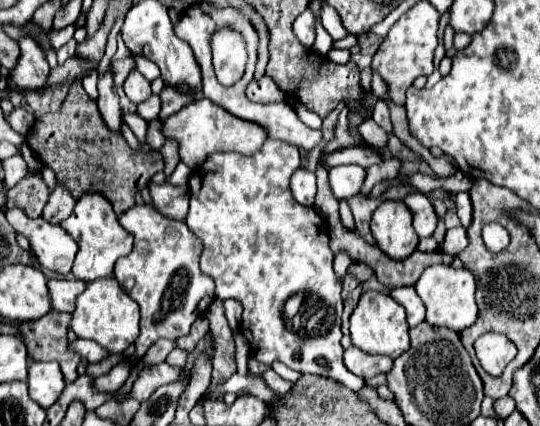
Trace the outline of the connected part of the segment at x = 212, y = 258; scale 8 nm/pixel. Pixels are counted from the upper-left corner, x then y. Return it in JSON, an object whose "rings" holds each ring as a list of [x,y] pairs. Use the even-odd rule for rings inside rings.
{"rings":[[[267,140],[265,144],[263,144],[263,148],[257,152],[257,154],[253,154],[253,156],[243,156],[243,154],[237,154],[237,152],[217,152],[217,154],[211,154],[207,160],[205,160],[205,164],[201,166],[201,172],[203,172],[203,176],[191,176],[189,178],[189,190],[191,190],[191,208],[189,208],[189,214],[187,214],[187,220],[185,220],[185,224],[191,228],[191,232],[195,234],[195,236],[199,236],[201,240],[203,240],[203,254],[201,254],[201,270],[203,270],[203,274],[209,274],[213,280],[215,280],[215,294],[217,294],[217,298],[219,300],[227,300],[227,298],[235,298],[235,300],[239,300],[241,304],[243,304],[243,320],[241,320],[241,326],[239,326],[239,330],[243,332],[243,336],[247,338],[247,342],[249,342],[249,346],[251,346],[251,354],[253,354],[253,358],[257,358],[261,364],[267,364],[267,366],[271,366],[273,362],[283,362],[285,366],[289,366],[289,368],[293,368],[293,370],[297,370],[297,372],[309,372],[309,374],[317,374],[317,376],[325,376],[325,378],[331,378],[331,380],[335,380],[335,382],[339,382],[339,384],[343,384],[343,386],[347,386],[349,390],[359,390],[359,388],[363,388],[365,386],[365,380],[363,378],[359,378],[359,376],[355,376],[355,374],[351,374],[349,370],[347,370],[347,366],[343,364],[343,346],[341,346],[341,314],[343,314],[343,298],[341,298],[341,282],[335,278],[335,272],[333,272],[333,252],[329,250],[329,236],[327,236],[327,224],[323,222],[323,216],[315,210],[315,208],[309,208],[309,206],[303,206],[303,204],[299,204],[293,196],[291,196],[291,190],[289,190],[289,178],[291,178],[291,174],[295,172],[299,168],[299,150],[295,148],[295,146],[291,146],[291,144],[287,144],[287,142],[279,142],[279,140]],[[299,292],[309,292],[309,294],[315,294],[315,296],[319,296],[327,306],[331,306],[333,310],[335,310],[335,334],[331,336],[331,354],[327,356],[327,348],[323,348],[325,352],[305,352],[305,350],[311,350],[309,346],[313,346],[313,342],[315,340],[303,340],[303,338],[299,338],[295,332],[289,332],[287,330],[287,326],[285,326],[285,320],[283,320],[283,306],[285,306],[285,302],[293,296],[293,294],[299,294]]]}

